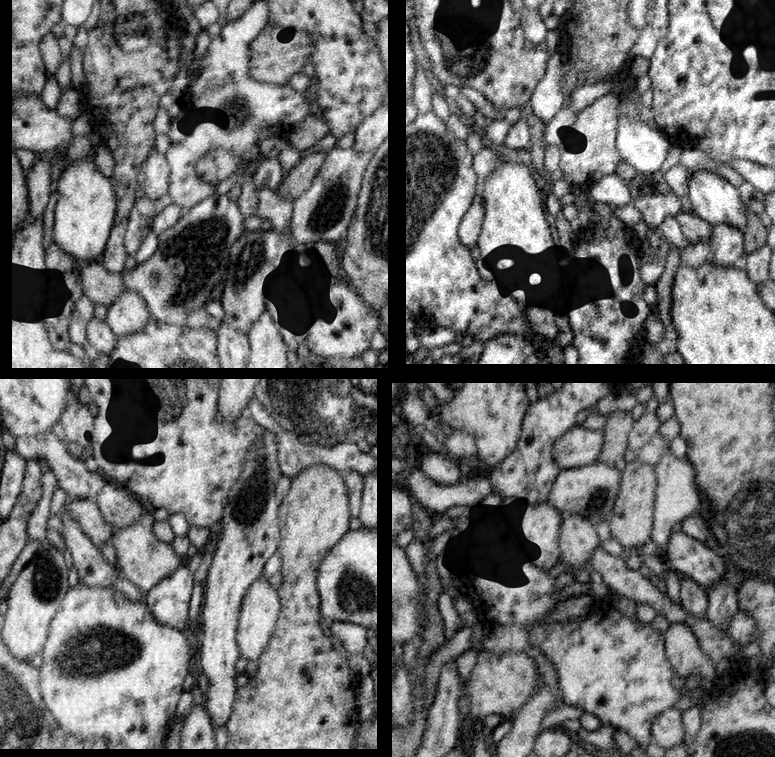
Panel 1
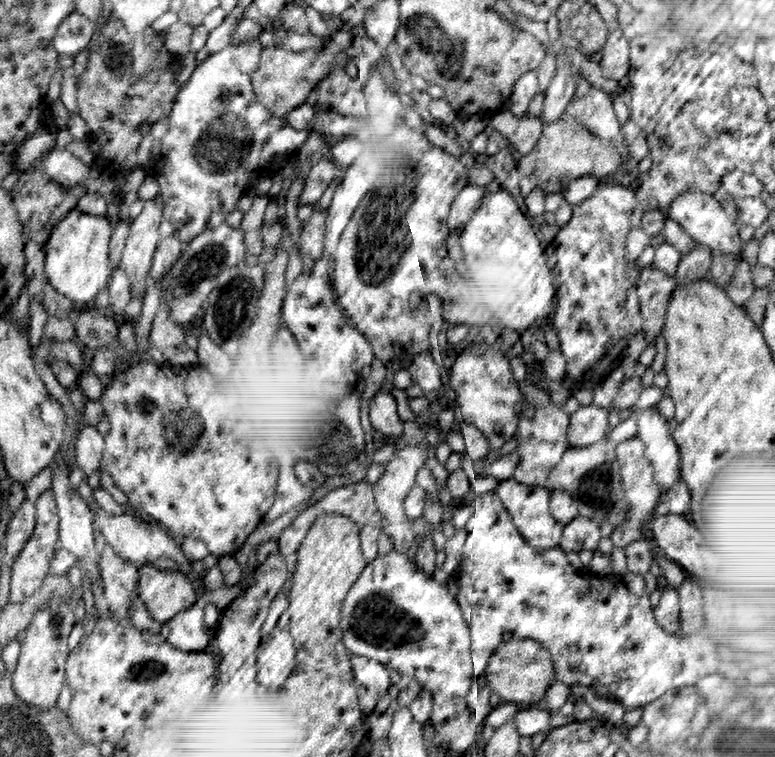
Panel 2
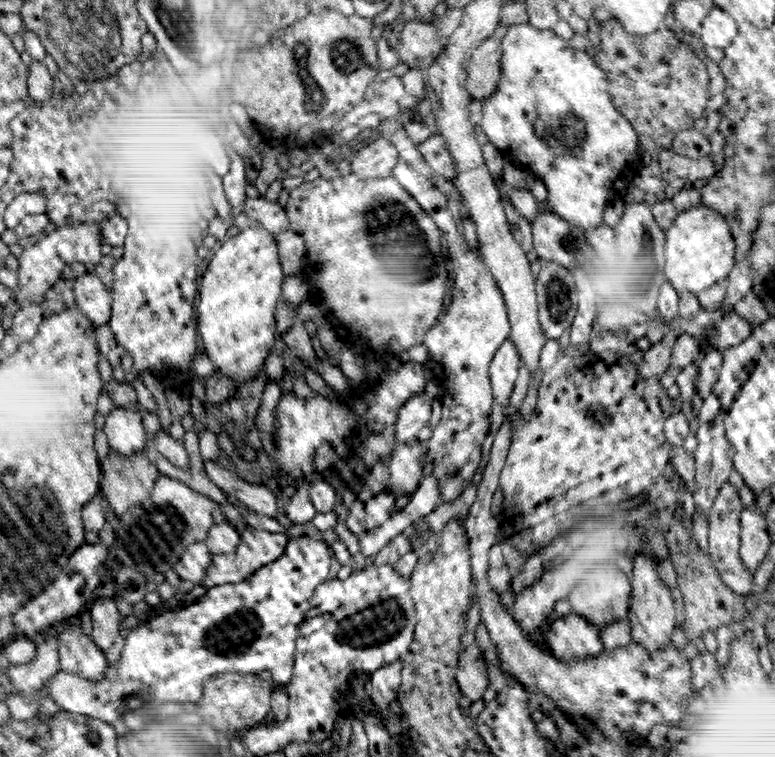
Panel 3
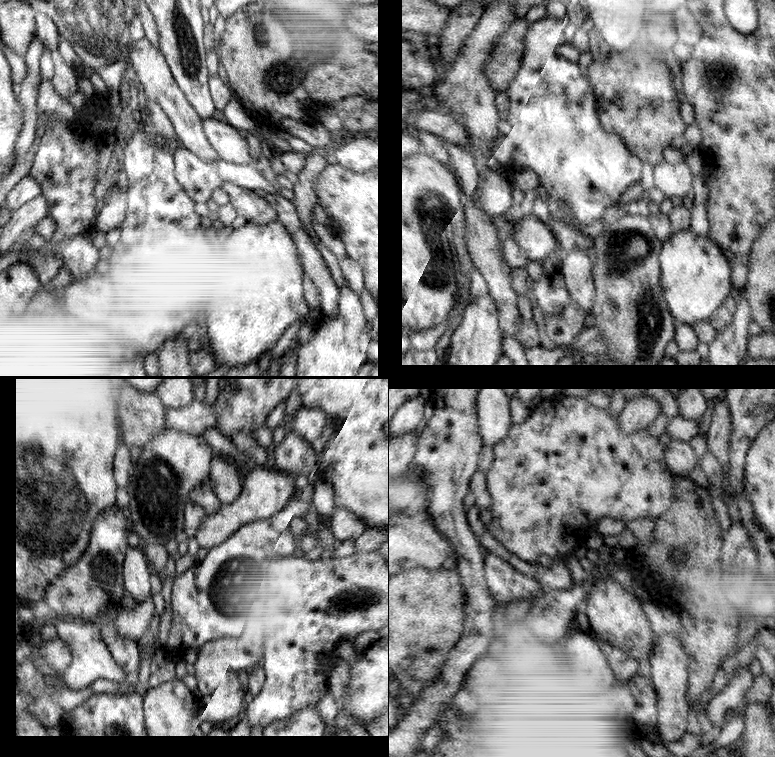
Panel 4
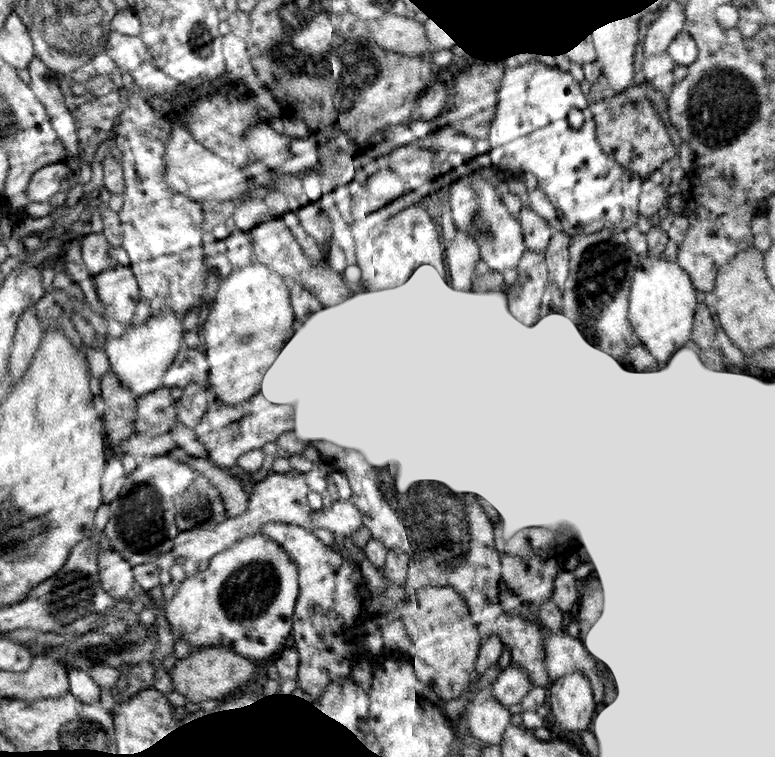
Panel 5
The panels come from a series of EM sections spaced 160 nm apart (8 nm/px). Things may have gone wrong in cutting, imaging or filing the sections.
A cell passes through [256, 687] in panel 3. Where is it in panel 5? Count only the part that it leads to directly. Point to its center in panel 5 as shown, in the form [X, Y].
[212, 673]

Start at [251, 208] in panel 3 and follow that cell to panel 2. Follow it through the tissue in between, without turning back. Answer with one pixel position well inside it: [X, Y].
[467, 204]

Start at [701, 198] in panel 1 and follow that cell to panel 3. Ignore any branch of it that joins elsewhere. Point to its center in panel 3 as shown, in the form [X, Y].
[41, 264]

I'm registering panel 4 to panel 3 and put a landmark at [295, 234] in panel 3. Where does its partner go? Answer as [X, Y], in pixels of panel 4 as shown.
[310, 203]

